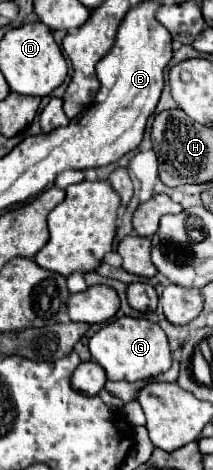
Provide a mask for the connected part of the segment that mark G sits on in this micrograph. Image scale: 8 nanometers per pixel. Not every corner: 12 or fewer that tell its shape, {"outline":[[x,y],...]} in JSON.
{"outline":[[115,319],[89,339],[111,381],[171,367],[167,335],[149,319]]}

